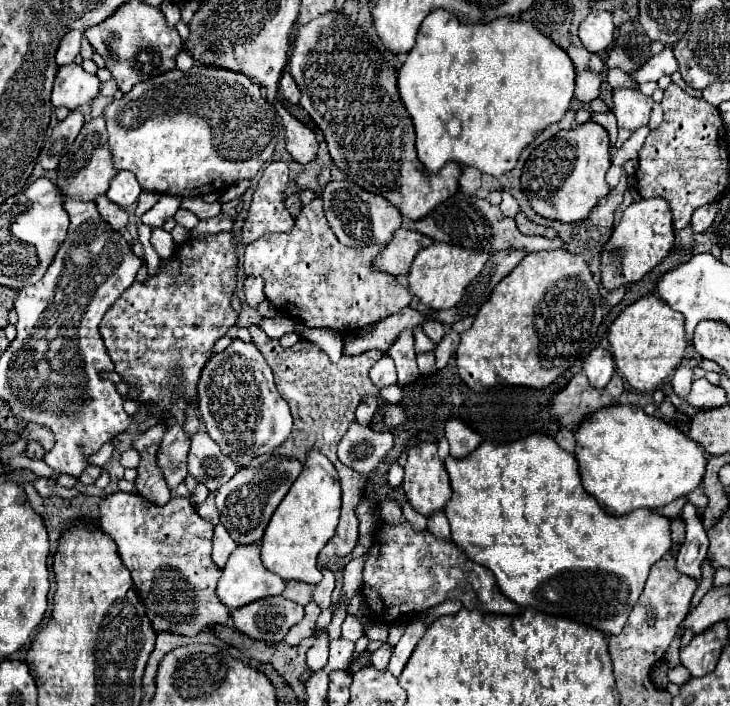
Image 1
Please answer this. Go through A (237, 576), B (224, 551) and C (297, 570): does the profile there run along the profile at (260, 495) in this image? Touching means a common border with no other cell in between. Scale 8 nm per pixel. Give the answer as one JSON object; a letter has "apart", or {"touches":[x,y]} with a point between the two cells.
{"A":{"touches":[248,544]},"B":{"touches":[228,533]},"C":{"touches":[280,502]}}

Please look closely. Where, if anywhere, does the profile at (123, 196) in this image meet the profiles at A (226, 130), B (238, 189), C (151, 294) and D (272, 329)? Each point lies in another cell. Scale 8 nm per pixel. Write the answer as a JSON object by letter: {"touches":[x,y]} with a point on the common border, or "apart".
{"A":{"touches":[135,176]},"B":"apart","C":"apart","D":"apart"}

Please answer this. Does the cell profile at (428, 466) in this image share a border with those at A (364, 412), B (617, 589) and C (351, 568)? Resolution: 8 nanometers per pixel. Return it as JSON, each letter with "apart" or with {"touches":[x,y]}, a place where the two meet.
{"A":"apart","B":{"touches":[450,485]},"C":"apart"}

